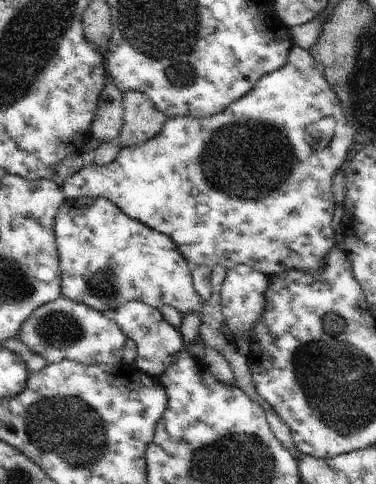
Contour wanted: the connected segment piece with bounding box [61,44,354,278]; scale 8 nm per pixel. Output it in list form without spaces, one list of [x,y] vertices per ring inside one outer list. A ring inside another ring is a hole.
[[[295,44],[288,53],[286,64],[282,68],[270,72],[258,80],[256,86],[246,96],[242,96],[238,102],[230,104],[224,112],[201,119],[183,116],[170,117],[166,120],[164,128],[154,138],[150,138],[148,142],[138,144],[138,146],[120,148],[118,156],[106,166],[87,163],[80,172],[66,178],[61,187],[65,200],[76,200],[82,197],[107,198],[134,220],[140,220],[150,228],[170,236],[192,267],[204,265],[214,268],[220,264],[226,270],[230,270],[243,264],[255,268],[269,278],[280,274],[280,272],[288,272],[288,270],[302,270],[304,274],[316,276],[324,270],[322,260],[328,256],[330,248],[334,248],[336,232],[332,228],[332,214],[336,206],[334,196],[332,196],[332,178],[347,162],[346,155],[350,152],[353,138],[354,128],[344,118],[339,98],[336,92],[332,90],[331,84],[328,84],[321,67],[312,58],[309,51]]]

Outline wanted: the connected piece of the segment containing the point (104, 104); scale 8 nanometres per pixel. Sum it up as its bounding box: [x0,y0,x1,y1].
[90,82,124,144]

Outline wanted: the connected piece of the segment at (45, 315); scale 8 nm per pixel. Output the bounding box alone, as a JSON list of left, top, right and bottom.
[17,294,127,368]

